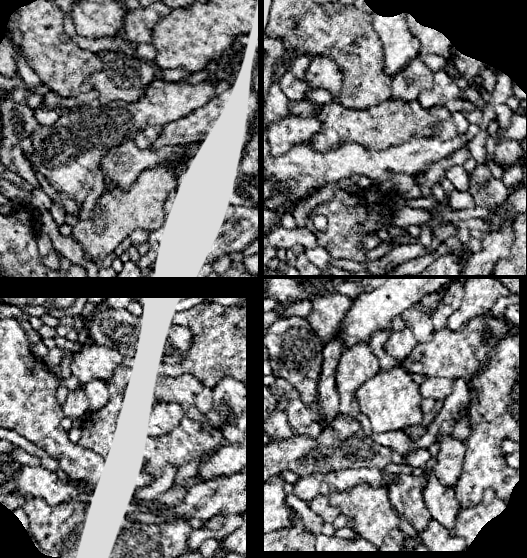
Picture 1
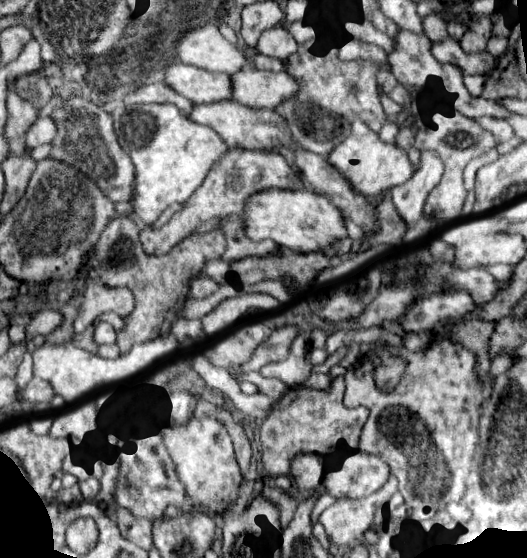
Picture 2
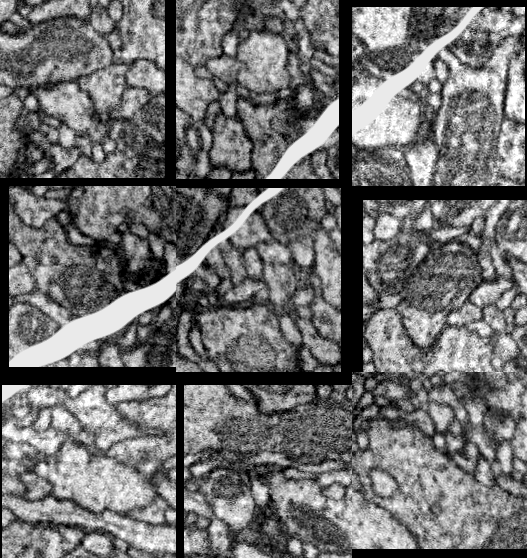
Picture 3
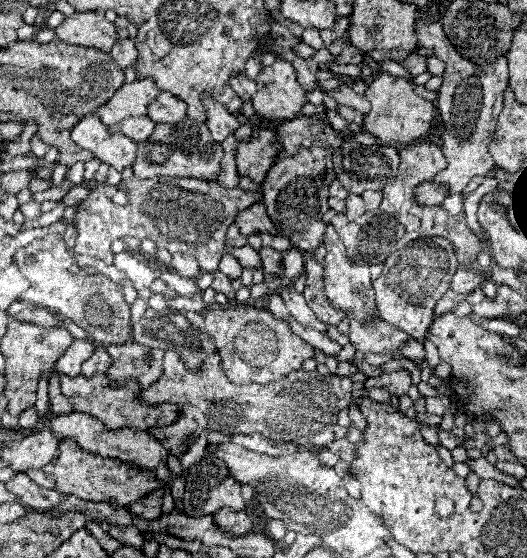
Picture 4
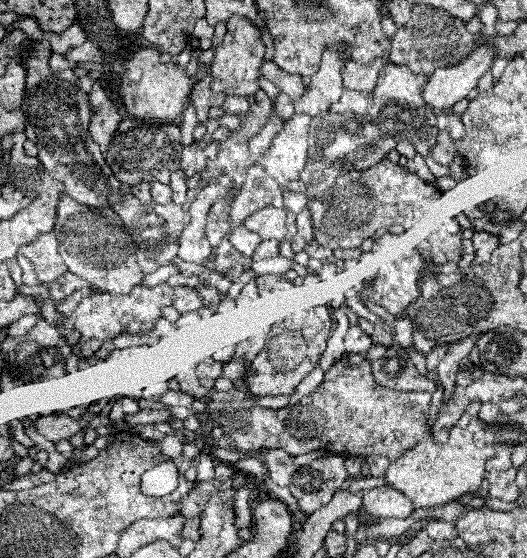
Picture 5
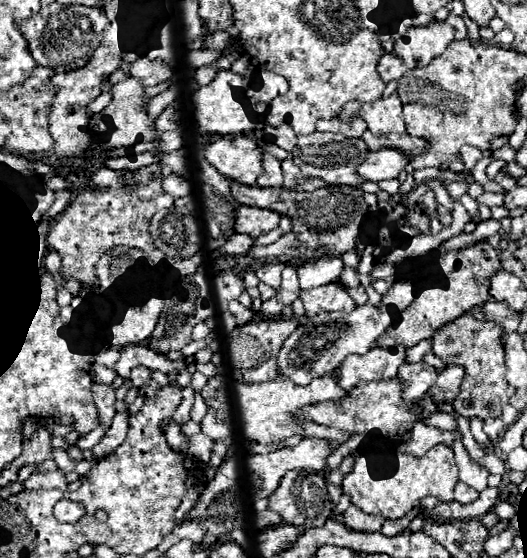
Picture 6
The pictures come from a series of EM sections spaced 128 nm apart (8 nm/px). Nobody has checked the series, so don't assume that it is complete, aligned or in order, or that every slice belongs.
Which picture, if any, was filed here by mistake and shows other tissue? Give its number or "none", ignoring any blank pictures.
2

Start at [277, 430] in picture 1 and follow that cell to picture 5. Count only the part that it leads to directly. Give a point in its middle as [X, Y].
[161, 192]

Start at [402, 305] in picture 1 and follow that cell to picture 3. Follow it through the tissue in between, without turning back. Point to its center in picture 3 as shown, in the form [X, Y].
[66, 101]

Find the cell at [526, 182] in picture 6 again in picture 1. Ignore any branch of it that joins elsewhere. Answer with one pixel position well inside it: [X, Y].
[506, 153]

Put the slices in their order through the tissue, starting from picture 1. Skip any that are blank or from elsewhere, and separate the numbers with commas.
1, 6, 4, 3, 5

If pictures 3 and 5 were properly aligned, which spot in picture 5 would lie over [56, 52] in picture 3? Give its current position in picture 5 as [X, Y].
[443, 53]

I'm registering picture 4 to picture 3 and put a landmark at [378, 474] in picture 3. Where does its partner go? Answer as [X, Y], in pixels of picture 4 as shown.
[366, 467]

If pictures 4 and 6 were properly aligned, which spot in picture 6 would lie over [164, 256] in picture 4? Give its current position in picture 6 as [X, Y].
[348, 258]

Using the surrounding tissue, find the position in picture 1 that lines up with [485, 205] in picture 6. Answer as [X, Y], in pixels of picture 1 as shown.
[496, 159]

